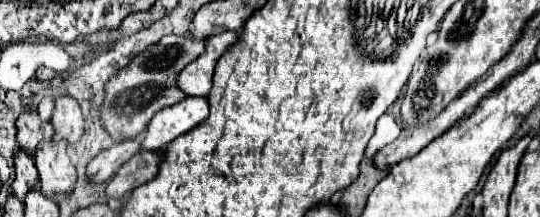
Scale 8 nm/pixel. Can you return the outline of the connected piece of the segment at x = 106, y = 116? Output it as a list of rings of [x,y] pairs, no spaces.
[[[165,36],[157,44],[135,56],[125,68],[109,78],[105,86],[105,100],[101,104],[101,126],[115,140],[137,138],[145,124],[165,106],[173,106],[185,98],[185,94],[175,86],[179,72],[193,62],[205,50],[205,40],[189,40],[185,36]]]

